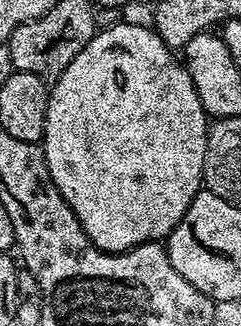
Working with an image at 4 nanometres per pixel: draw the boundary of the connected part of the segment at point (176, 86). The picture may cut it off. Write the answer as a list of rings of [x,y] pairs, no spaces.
[[[113,24],[110,28],[104,28],[93,35],[91,42],[87,42],[87,46],[79,50],[79,54],[75,54],[75,62],[71,62],[71,66],[67,66],[67,70],[63,70],[63,74],[57,77],[52,85],[45,119],[43,147],[47,170],[51,170],[51,178],[59,194],[63,194],[67,206],[71,206],[71,210],[79,218],[87,238],[104,252],[126,252],[138,248],[141,244],[161,242],[168,238],[183,218],[183,214],[187,214],[187,206],[191,206],[197,193],[202,191],[209,124],[199,102],[199,94],[195,94],[189,69],[178,57],[177,60],[173,57],[176,56],[174,49],[169,48],[152,27],[144,28],[141,24]]]

